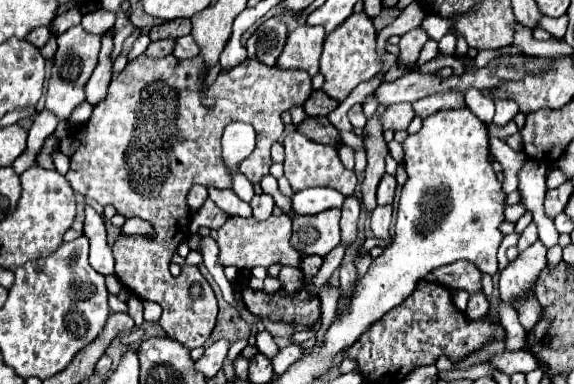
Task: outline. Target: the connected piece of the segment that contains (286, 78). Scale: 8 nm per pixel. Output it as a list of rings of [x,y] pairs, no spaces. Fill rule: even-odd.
[[[140,54],[136,60],[132,60],[120,74],[112,76],[108,96],[96,104],[88,124],[78,130],[82,136],[82,146],[70,156],[70,170],[66,174],[66,180],[72,184],[72,188],[88,198],[94,198],[98,204],[106,206],[112,204],[122,216],[140,216],[142,220],[150,222],[154,228],[154,236],[126,236],[118,234],[112,252],[116,258],[116,276],[118,280],[128,286],[136,296],[142,300],[152,300],[162,306],[160,326],[164,332],[184,344],[186,348],[198,348],[204,346],[204,342],[210,338],[218,315],[218,302],[210,284],[199,271],[198,266],[184,265],[179,276],[172,276],[168,266],[170,258],[180,246],[182,240],[188,238],[188,222],[190,222],[190,210],[186,204],[186,194],[192,184],[202,186],[216,186],[216,188],[230,188],[230,176],[224,168],[222,156],[220,156],[220,136],[222,130],[230,122],[250,122],[256,130],[256,148],[254,152],[242,160],[240,172],[246,174],[250,182],[260,182],[264,174],[268,174],[272,166],[270,158],[270,146],[278,142],[278,138],[284,132],[284,124],[280,120],[280,114],[292,106],[302,106],[306,98],[312,92],[310,76],[302,70],[280,70],[276,66],[266,66],[258,60],[244,60],[230,72],[220,72],[216,82],[204,92],[206,96],[214,99],[214,106],[206,108],[200,101],[200,88],[202,88],[202,58],[194,56],[188,60],[178,60],[176,56],[164,56],[158,60],[152,60],[144,54]],[[193,283],[199,283],[202,287],[202,300],[192,300],[188,290]]]

